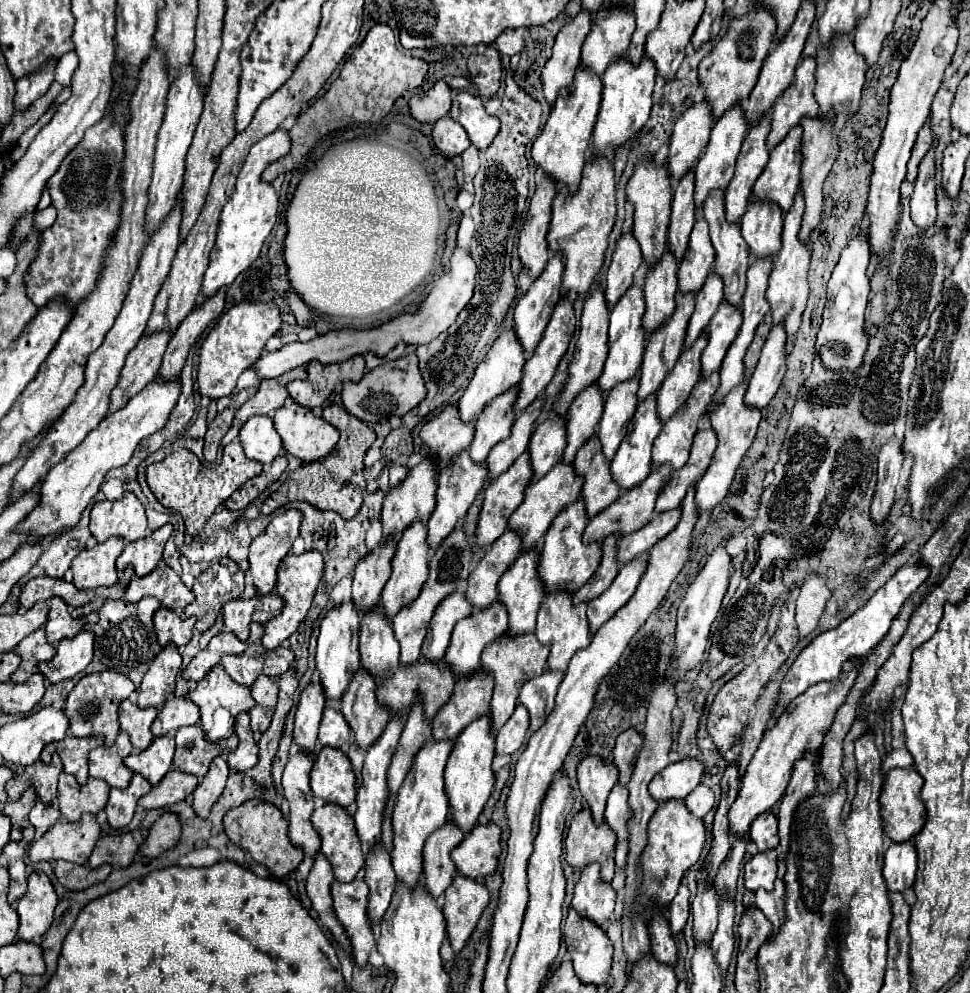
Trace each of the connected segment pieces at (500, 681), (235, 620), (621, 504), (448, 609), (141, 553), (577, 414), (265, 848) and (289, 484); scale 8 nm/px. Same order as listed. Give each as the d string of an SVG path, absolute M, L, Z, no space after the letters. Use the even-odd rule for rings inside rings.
M534 633L520 635L520 637L502 635L498 641L494 641L494 645L484 649L482 669L494 675L494 697L492 697L492 711L490 711L492 733L498 731L510 719L510 715L514 713L514 707L516 707L516 701L518 701L518 693L520 693L520 687L524 685L524 681L544 673L546 659L548 659L548 647L542 645L536 639Z
M264 595L264 597L254 597L254 599L234 599L224 605L224 625L228 631L232 631L240 641L248 639L248 625L256 619L256 611L270 611L276 607L276 615L282 611L284 601L280 597ZM262 601L268 601L268 609L260 609ZM274 603L274 605L272 605Z
M662 465L660 469L652 471L648 475L648 479L638 485L636 489L630 489L630 493L622 493L610 507L606 507L602 513L598 513L598 517L590 519L586 529L584 529L584 537L582 541L584 543L594 543L594 541L600 541L612 533L620 533L620 535L628 535L628 533L634 533L636 529L642 529L652 517L654 517L654 503L656 503L656 497L658 497L658 491L666 485L668 477L670 477L670 467L668 465Z
M456 591L456 593L448 595L436 607L436 613L434 613L434 617L430 621L428 635L426 635L424 645L422 645L424 661L430 661L430 663L440 661L444 657L444 653L446 653L448 643L450 643L450 635L452 635L454 625L460 619L470 617L470 615L472 615L472 605L466 601L464 593Z
M166 523L160 529L152 531L148 537L144 537L136 543L128 543L124 547L122 555L118 557L118 569L124 569L126 565L132 565L134 573L138 577L148 575L150 571L154 571L158 561L162 559L162 551L164 551L164 545L166 545L170 533L172 533L172 525Z
M592 385L586 391L582 391L570 405L568 415L566 415L568 445L562 457L566 465L574 463L578 449L596 433L598 429L596 425L602 417L602 407L604 407L604 397L600 395L598 385Z
M250 799L244 805L230 809L224 815L224 829L234 845L242 847L244 851L250 851L252 859L258 863L264 863L274 877L286 877L304 859L302 849L294 847L288 839L288 821L282 817L280 809L272 803Z
M342 405L326 407L322 417L340 431L338 445L324 459L318 459L314 463L304 463L300 469L292 471L288 481L280 487L280 491L272 493L264 501L264 505L262 505L264 515L270 515L278 507L282 507L286 503L292 503L292 501L306 501L306 503L310 503L310 505L314 505L316 509L322 509L322 511L326 511L326 509L336 511L344 519L352 519L354 515L358 515L358 511L362 507L362 501L364 501L362 495L366 491L364 455L366 455L368 447L376 441L376 433L364 421L352 417Z

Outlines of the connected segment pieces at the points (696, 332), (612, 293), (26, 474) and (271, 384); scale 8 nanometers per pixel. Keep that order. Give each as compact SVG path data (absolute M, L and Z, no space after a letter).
M710 273L708 281L700 289L700 293L696 295L696 309L694 309L694 313L688 321L688 329L686 329L686 337L684 337L684 347L686 349L702 335L702 331L708 327L710 319L716 315L716 309L724 301L722 287L724 285L722 285L720 277Z
M632 233L620 237L616 251L614 251L612 265L606 275L606 289L604 289L606 305L610 311L616 307L620 297L630 289L634 271L642 265L642 261L644 261L642 251L640 251L636 239L632 237Z
M178 195L178 199L176 199L172 211L168 213L168 217L150 235L150 239L148 239L148 243L146 243L146 247L140 255L138 271L136 271L136 275L130 283L130 291L126 295L122 311L116 317L114 327L106 333L104 343L88 357L84 385L78 389L74 401L68 405L68 409L62 413L62 417L52 423L52 427L48 429L48 437L44 437L42 443L28 457L24 469L20 469L20 473L16 475L16 481L14 481L14 487L12 487L12 501L16 497L20 497L24 491L32 489L48 473L48 469L52 469L52 465L62 461L66 457L66 453L72 451L86 437L86 433L90 429L94 429L106 417L108 405L110 405L110 393L118 383L118 377L120 377L120 371L124 367L126 355L136 347L136 343L144 335L148 317L152 313L154 297L156 297L156 293L160 291L160 285L164 283L164 279L170 273L172 259L174 259L176 249L180 245L180 223L182 223L182 195Z
M298 367L280 377L264 379L258 387L258 393L236 411L236 419L240 423L246 423L254 415L272 415L276 409L280 409L284 405L284 399L288 397L286 383L290 383L294 379L306 379L306 369Z

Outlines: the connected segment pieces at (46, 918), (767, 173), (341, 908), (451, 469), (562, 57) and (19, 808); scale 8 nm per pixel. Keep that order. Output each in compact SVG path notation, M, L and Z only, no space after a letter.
M30 873L28 875L28 891L16 903L16 911L20 915L18 939L22 941L38 941L52 923L54 907L58 903L58 895L46 873Z
M794 127L784 141L770 153L770 161L754 185L754 197L760 201L776 203L782 213L794 205L800 185L800 137L802 127Z
M362 879L350 883L332 883L334 911L350 935L354 961L358 967L368 965L370 951L376 947L372 921L368 919L368 885Z
M462 451L448 467L444 467L440 471L438 491L436 491L436 509L434 509L434 513L432 513L430 521L428 521L428 539L426 539L432 551L436 551L440 541L444 541L444 537L448 537L448 533L452 533L452 529L466 517L468 507L472 505L478 491L484 487L486 479L488 479L486 465L474 463L468 457L468 451Z
M582 11L568 25L564 25L552 47L552 57L542 69L544 97L550 105L556 103L560 89L572 87L574 73L580 65L580 49L592 29L592 13Z
M30 787L22 799L18 801L6 801L4 803L4 815L8 815L12 819L12 833L10 833L10 839L12 841L20 841L22 839L22 825L26 823L26 817L34 805L34 789Z

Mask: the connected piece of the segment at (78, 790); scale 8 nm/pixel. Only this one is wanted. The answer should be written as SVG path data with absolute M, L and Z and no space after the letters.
M60 773L60 781L58 781L58 809L60 813L68 819L68 821L80 821L82 813L98 813L100 809L106 807L108 801L108 793L110 793L110 785L102 779L88 779L86 785L80 785L76 781L76 777L72 777L70 773Z

